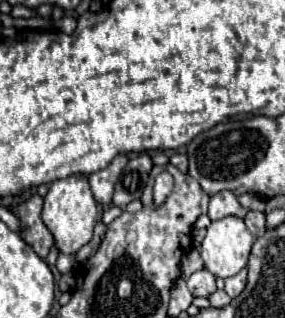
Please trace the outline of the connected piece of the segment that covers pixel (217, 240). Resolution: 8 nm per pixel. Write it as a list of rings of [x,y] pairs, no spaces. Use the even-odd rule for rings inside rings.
[[[242,218],[216,220],[202,240],[202,260],[214,276],[234,276],[248,264],[252,242],[254,238]]]

